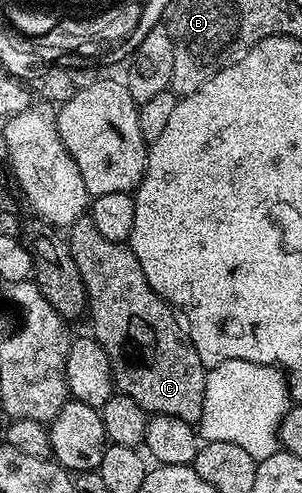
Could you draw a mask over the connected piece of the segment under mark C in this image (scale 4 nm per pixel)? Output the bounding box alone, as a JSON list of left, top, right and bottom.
[68,216,208,424]

